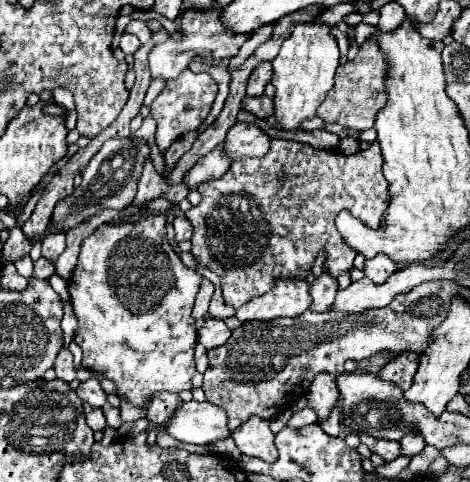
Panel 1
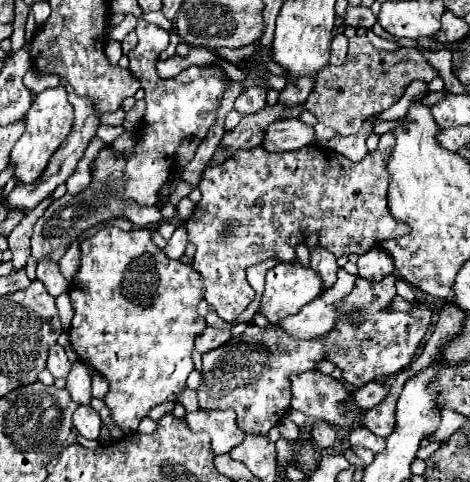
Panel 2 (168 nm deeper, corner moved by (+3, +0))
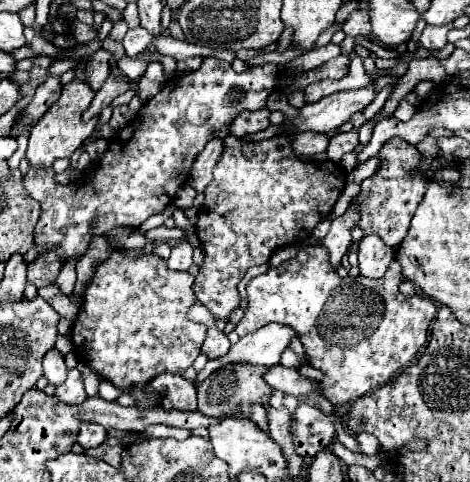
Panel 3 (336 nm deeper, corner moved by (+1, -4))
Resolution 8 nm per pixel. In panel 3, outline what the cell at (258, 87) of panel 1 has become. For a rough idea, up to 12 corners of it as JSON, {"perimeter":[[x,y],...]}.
{"perimeter":[[269,110],[241,112],[231,124],[235,138],[269,126]]}

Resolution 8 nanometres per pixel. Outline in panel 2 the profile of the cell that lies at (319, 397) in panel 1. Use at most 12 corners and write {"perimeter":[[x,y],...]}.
{"perimeter":[[325,420],[311,426],[319,450],[331,448],[335,430]]}

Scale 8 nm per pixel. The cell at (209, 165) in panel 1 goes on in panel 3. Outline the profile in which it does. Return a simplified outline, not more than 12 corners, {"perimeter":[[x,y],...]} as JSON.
{"perimeter":[[373,84],[301,108],[297,132],[331,132],[375,100]]}

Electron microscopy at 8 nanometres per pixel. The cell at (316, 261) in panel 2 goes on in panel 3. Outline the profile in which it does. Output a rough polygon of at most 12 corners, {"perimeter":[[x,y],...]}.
{"perimeter":[[349,206],[331,220],[323,246],[337,268],[351,246],[351,230],[359,222],[359,206]]}

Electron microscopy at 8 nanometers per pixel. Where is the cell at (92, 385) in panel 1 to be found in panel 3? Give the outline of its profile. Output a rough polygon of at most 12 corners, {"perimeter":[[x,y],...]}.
{"perimeter":[[77,368],[55,388],[65,404],[83,404],[87,394]]}

